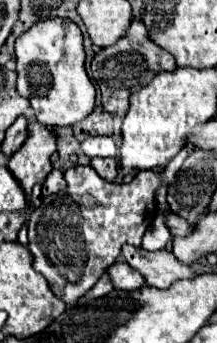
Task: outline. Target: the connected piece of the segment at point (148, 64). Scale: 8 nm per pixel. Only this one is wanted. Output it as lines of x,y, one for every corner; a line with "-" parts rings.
131,21
125,35
115,45
99,49
91,61
91,71
93,71
91,75
97,83
97,87
101,89
101,105
107,113
111,113
115,117
125,117
127,97
131,93
145,87
157,73
173,71
173,69
175,69
175,59
165,49
161,49
153,41
149,41
147,29
141,21

